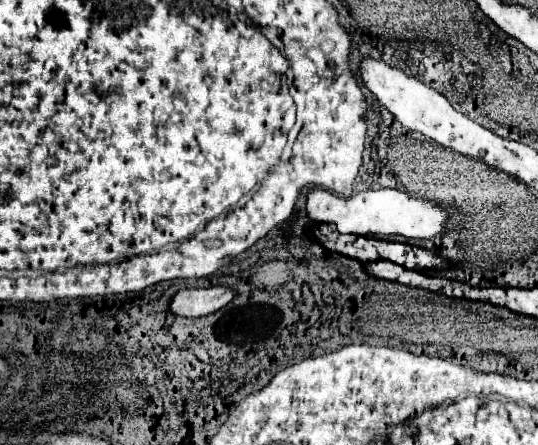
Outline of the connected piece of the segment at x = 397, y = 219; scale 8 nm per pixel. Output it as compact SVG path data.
M314 188L306 196L306 212L312 222L326 222L334 224L338 232L342 234L380 234L380 236L392 236L400 234L406 238L434 238L446 230L448 212L424 198L410 198L408 194L400 190L362 190L348 198L336 196L328 190Z

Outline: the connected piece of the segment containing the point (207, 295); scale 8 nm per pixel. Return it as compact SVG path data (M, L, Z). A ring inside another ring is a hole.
M210 286L210 288L184 288L178 290L170 302L170 312L178 316L206 316L222 306L226 306L234 298L234 290L226 286Z

